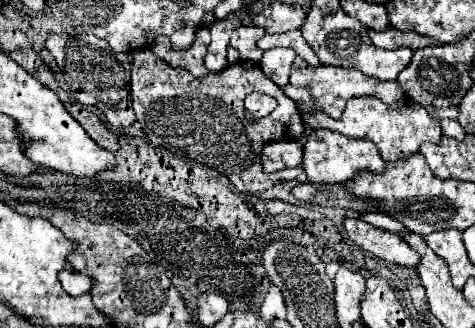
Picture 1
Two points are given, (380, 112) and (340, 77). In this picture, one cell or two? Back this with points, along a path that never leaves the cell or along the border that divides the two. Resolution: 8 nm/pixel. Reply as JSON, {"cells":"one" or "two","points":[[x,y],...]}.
{"cells":"two","points":[[319,111],[335,120],[340,120],[350,99],[373,97],[374,99],[382,100],[385,104],[391,105],[406,97]]}

